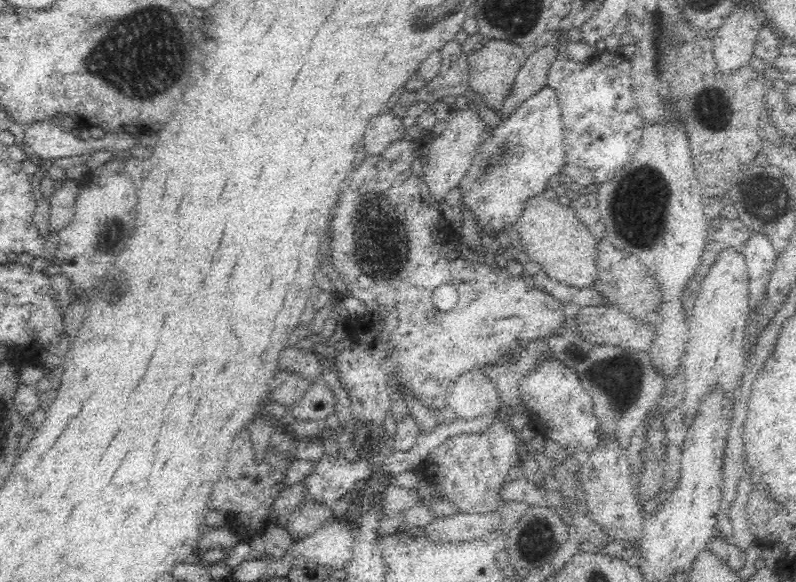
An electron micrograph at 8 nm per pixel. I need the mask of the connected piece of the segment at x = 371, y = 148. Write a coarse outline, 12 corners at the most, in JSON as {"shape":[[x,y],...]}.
{"shape":[[380,114],[368,123],[366,155],[380,154],[407,137],[402,119]]}

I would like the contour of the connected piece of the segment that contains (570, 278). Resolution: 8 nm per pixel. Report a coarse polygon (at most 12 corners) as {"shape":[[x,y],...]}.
{"shape":[[530,198],[524,253],[565,285],[598,278],[599,238],[574,209]]}

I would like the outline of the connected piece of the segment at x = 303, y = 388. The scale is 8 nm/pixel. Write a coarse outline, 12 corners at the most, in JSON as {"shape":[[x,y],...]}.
{"shape":[[278,370],[268,400],[288,408],[313,383],[301,374]]}

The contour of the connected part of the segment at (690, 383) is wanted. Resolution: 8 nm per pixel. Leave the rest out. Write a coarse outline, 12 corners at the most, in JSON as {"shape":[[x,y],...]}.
{"shape":[[726,247],[701,280],[684,356],[682,414],[747,357],[745,255]]}

